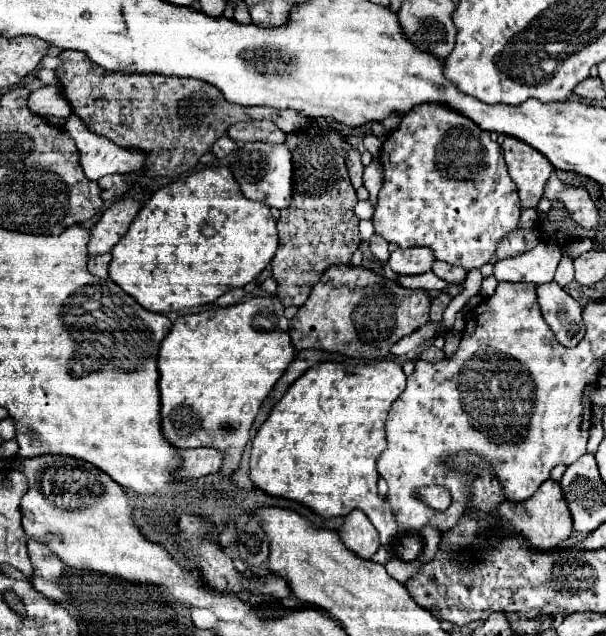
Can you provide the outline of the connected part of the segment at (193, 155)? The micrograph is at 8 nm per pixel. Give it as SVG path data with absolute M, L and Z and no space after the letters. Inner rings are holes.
M66 50L58 56L62 60L56 76L60 80L62 96L70 102L72 112L86 124L90 132L106 136L116 145L140 148L146 153L144 174L148 176L176 176L192 170L198 160L210 152L210 146L226 136L226 130L240 120L272 120L284 132L302 130L308 120L294 110L246 108L226 102L222 92L208 82L194 78L168 78L158 74L108 74L94 66L82 52ZM114 128L120 130L114 140Z

